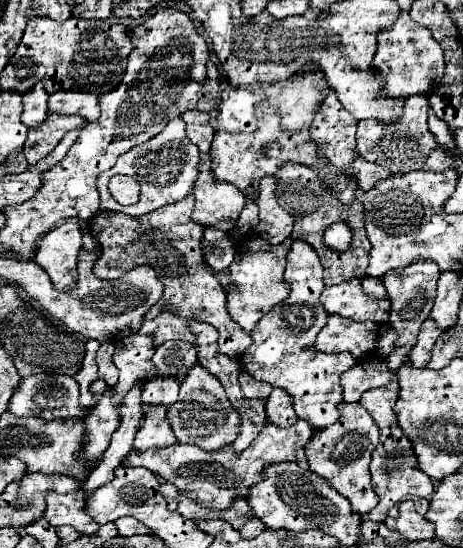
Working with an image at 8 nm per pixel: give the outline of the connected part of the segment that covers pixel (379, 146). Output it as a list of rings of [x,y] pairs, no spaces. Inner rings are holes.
[[[413,95],[407,99],[405,113],[395,125],[381,125],[375,119],[363,119],[357,125],[357,153],[365,161],[373,161],[385,169],[391,169],[395,175],[423,169],[431,145],[437,145],[437,141],[427,127],[427,99],[423,95]]]

